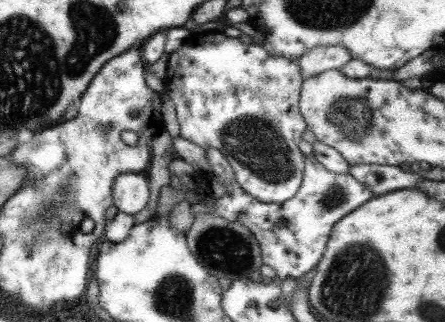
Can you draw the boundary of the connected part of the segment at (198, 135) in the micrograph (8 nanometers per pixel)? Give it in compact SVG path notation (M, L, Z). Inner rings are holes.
M191 29L187 40L175 51L169 53L166 59L165 87L175 107L175 119L177 120L177 124L179 124L179 136L201 147L201 149L213 148L221 153L233 170L235 182L245 190L245 193L253 197L253 199L272 204L280 204L287 201L298 190L305 165L303 163L303 155L298 148L301 133L306 129L305 122L301 117L298 107L300 87L303 81L301 74L299 66L293 60L289 60L283 56L269 56L259 42L245 45L245 43L241 43L237 38L232 39L231 37L226 37L223 32Z

